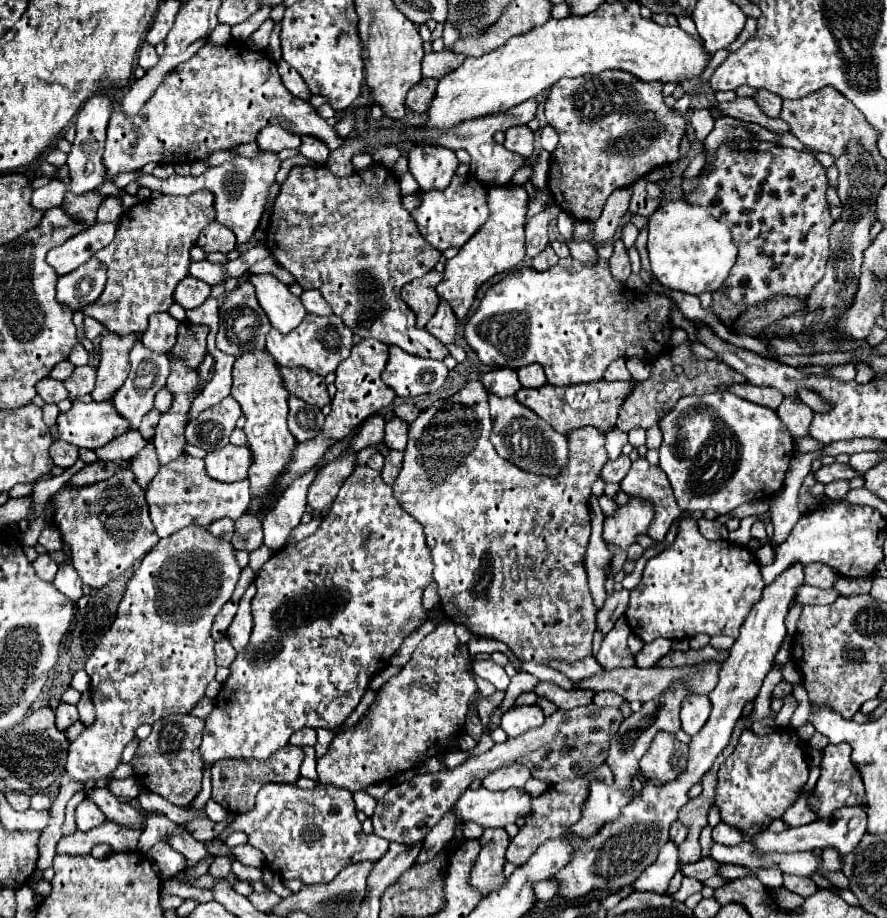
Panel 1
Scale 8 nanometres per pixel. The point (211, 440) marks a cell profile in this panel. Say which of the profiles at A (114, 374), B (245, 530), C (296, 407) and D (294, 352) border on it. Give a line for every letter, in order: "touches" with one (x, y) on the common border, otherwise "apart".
A: apart
B: apart
C: apart
D: apart

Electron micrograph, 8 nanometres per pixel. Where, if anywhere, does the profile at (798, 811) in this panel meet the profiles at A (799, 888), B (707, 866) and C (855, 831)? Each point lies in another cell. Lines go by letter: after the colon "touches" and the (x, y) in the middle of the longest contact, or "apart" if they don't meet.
A: apart
B: apart
C: touches (804, 825)

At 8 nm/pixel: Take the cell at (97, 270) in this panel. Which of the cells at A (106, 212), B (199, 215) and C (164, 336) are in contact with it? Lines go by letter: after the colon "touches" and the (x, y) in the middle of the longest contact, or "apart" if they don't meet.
A: apart
B: touches (105, 283)
C: apart

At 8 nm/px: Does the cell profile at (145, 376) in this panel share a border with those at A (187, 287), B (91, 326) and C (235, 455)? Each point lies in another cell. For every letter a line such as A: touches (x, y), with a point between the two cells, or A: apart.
A: apart
B: apart
C: apart

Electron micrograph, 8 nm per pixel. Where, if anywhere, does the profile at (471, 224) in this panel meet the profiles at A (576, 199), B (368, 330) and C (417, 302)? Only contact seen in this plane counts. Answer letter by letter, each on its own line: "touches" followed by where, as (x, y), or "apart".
A: apart
B: touches (422, 235)
C: apart

